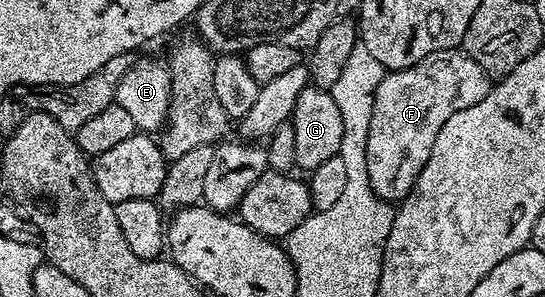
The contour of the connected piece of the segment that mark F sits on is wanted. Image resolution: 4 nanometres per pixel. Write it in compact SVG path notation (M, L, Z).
M458 48L437 51L413 67L388 72L375 92L367 140L367 170L375 194L383 201L402 202L417 183L421 167L429 163L437 131L457 111L481 103L492 84L481 63Z

